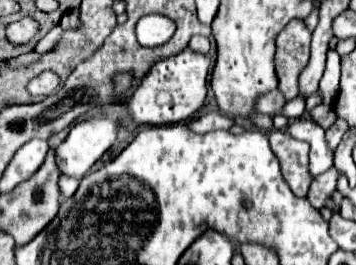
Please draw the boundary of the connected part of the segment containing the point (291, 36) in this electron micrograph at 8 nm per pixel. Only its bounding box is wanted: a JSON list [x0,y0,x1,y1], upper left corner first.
[276,19,312,101]

